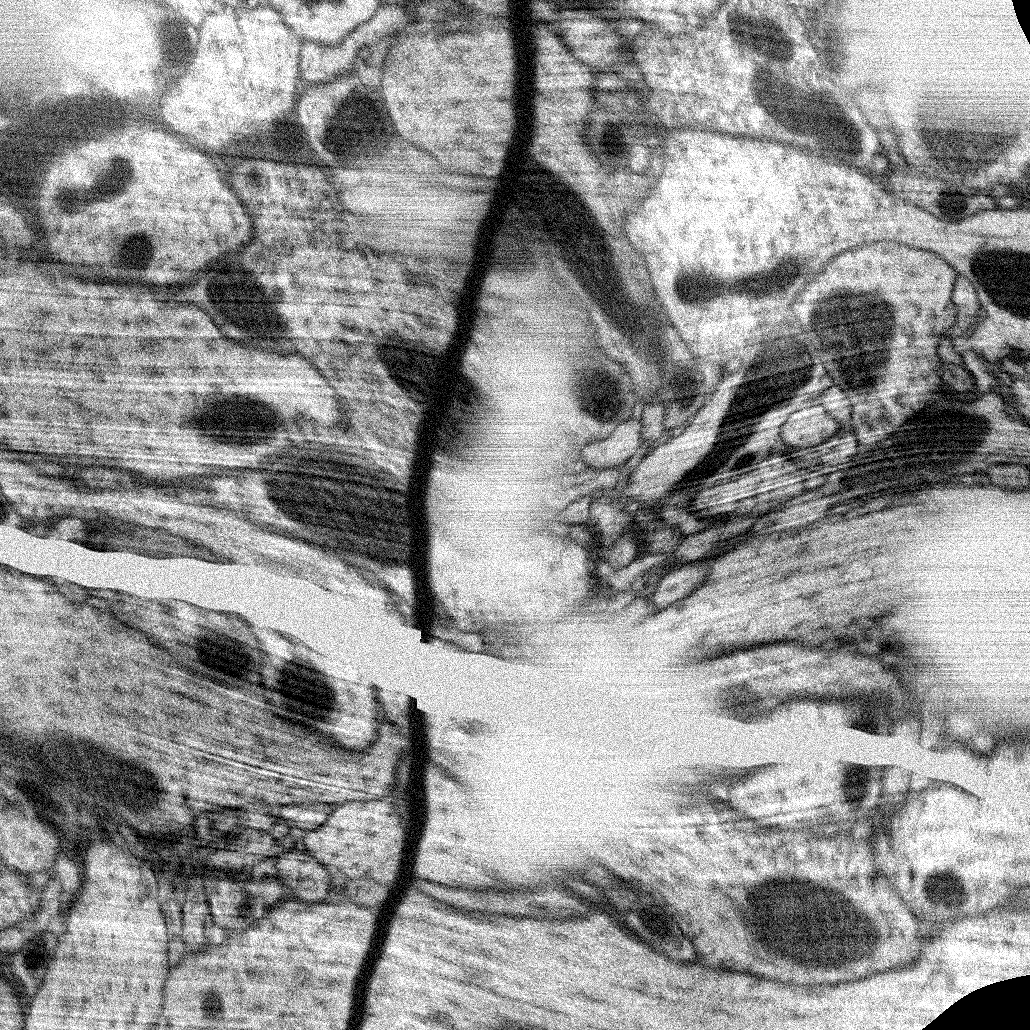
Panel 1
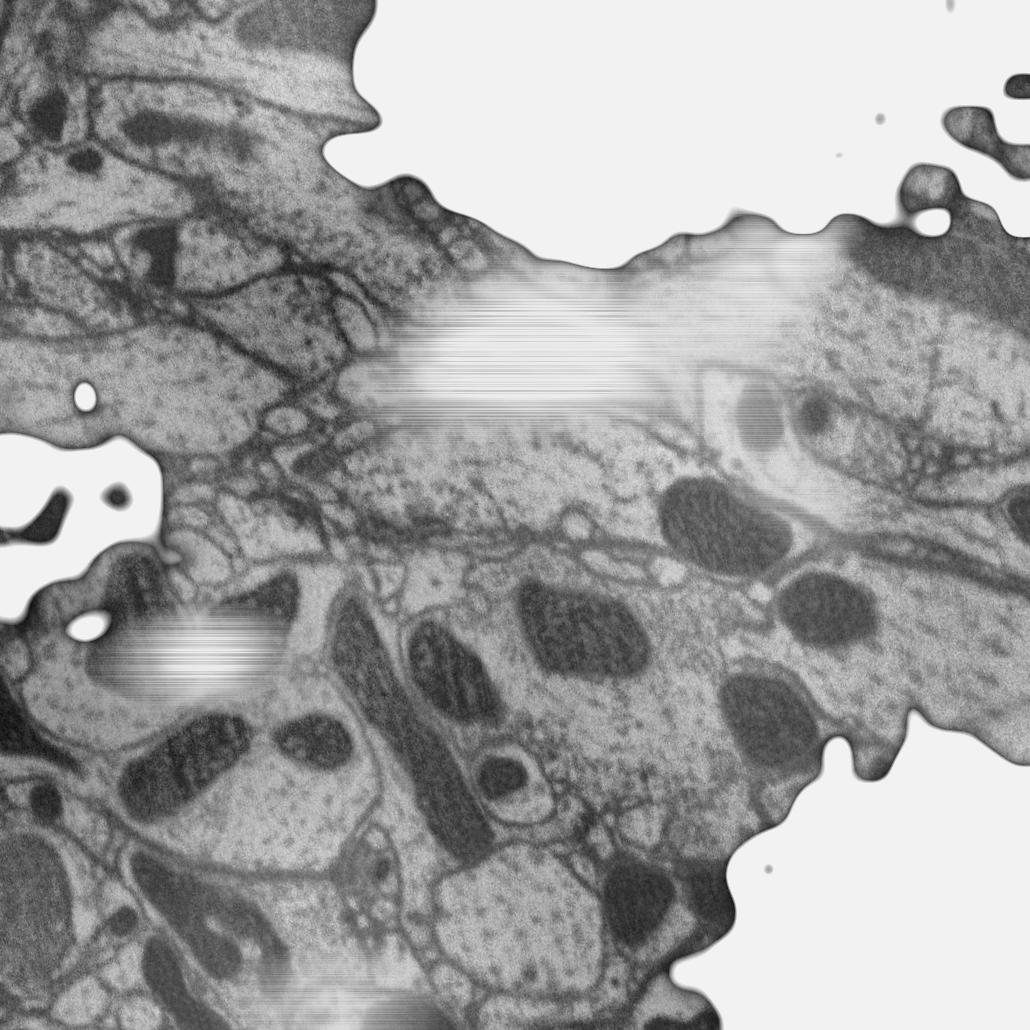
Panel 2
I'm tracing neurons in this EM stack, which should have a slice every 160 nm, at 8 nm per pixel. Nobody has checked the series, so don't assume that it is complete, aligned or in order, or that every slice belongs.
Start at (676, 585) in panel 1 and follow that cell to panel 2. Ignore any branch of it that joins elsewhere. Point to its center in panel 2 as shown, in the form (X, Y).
(291, 419)

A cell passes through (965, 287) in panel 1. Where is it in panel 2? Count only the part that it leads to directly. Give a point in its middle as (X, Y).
(14, 656)

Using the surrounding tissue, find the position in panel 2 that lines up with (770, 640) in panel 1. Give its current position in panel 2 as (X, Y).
(239, 334)

